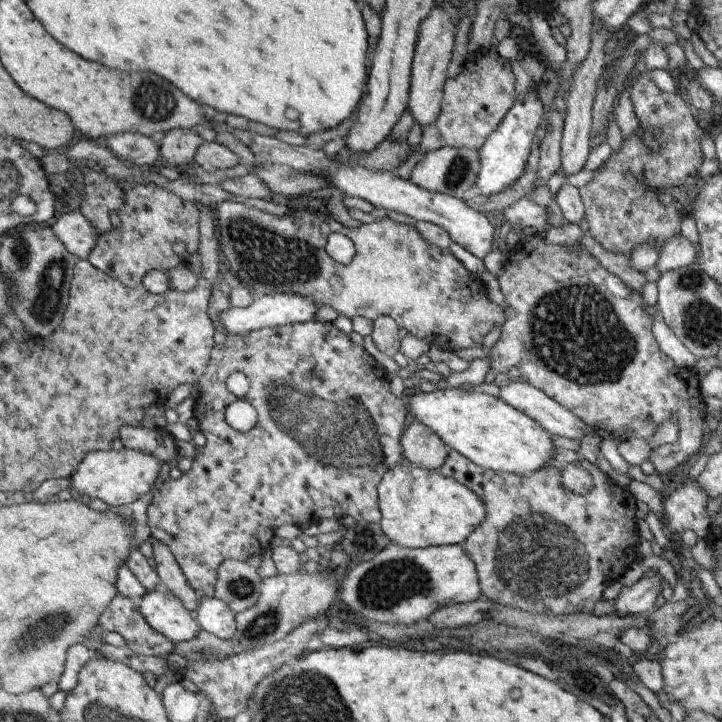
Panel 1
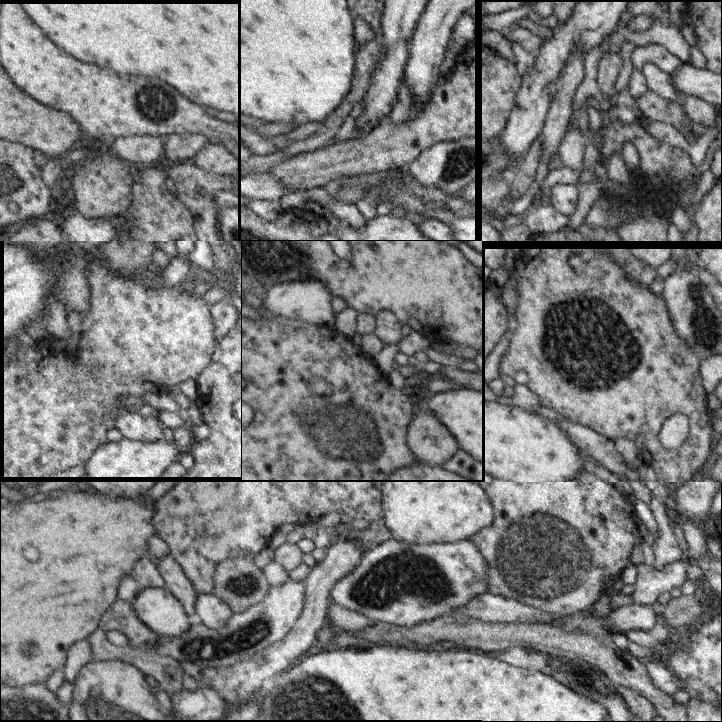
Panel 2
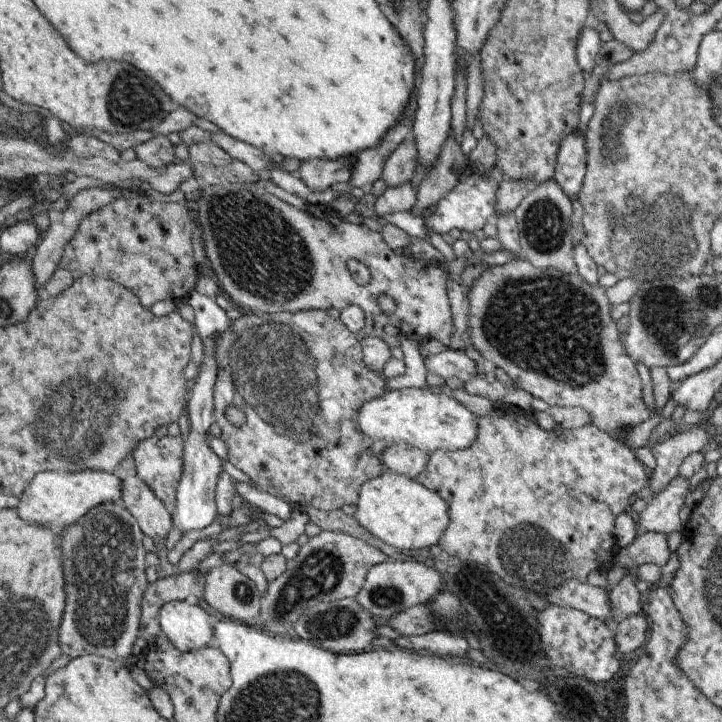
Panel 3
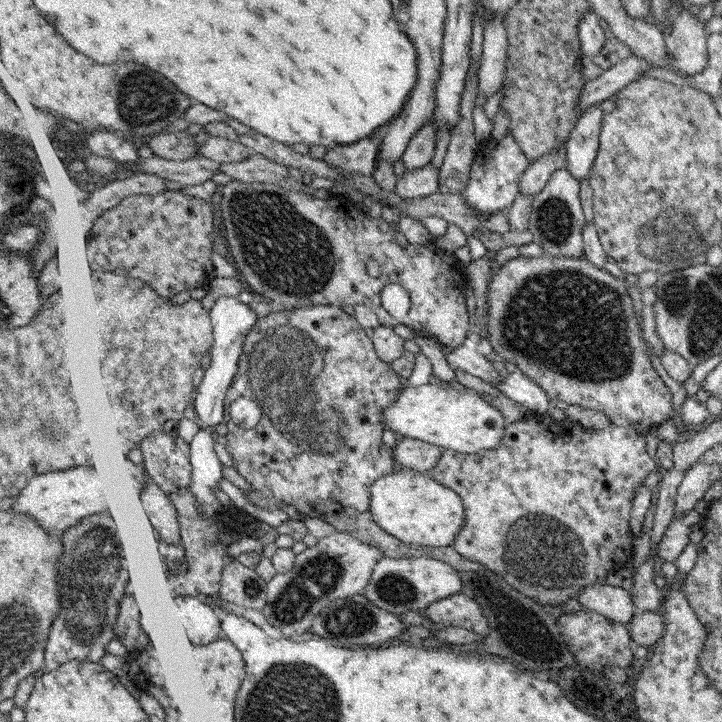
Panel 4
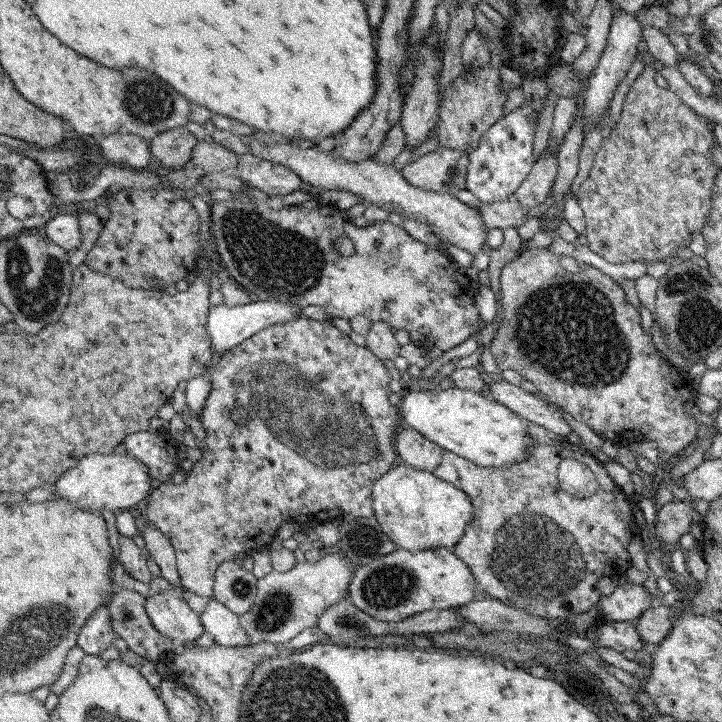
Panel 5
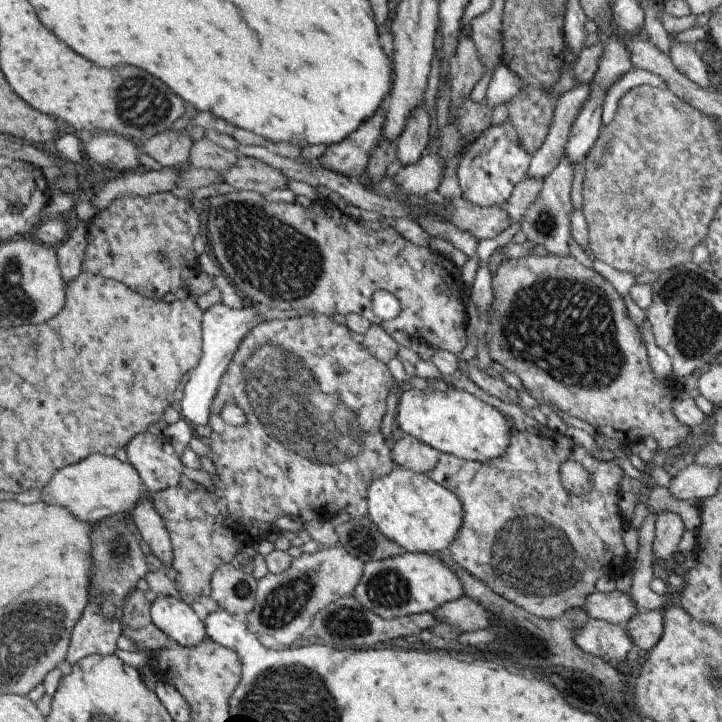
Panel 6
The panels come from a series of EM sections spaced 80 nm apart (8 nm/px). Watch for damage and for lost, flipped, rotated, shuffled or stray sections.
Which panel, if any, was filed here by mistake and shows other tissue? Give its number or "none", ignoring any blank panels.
none

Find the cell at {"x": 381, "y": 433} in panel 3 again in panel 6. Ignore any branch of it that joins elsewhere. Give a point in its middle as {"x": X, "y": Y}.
{"x": 454, "y": 422}

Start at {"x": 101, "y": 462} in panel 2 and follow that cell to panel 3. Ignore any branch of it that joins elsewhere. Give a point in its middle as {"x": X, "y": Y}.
{"x": 58, "y": 500}

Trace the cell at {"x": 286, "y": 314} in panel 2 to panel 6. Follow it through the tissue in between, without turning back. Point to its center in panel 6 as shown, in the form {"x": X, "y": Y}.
{"x": 224, "y": 328}

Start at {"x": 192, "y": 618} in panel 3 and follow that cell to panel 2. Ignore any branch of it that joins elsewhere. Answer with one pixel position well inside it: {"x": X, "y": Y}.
{"x": 162, "y": 611}

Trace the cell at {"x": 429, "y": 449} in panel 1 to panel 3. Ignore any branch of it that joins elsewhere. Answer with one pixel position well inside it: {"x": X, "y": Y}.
{"x": 403, "y": 459}

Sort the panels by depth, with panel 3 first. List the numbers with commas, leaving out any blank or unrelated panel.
3, 4, 6, 5, 1, 2

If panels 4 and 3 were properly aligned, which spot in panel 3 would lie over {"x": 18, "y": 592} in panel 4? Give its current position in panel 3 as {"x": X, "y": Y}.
{"x": 36, "y": 586}

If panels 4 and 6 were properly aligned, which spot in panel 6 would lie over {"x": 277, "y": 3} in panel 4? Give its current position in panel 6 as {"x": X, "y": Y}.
{"x": 262, "y": 8}

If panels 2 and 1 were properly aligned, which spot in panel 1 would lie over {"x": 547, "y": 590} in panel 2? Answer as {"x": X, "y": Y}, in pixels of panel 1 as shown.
{"x": 549, "y": 591}

